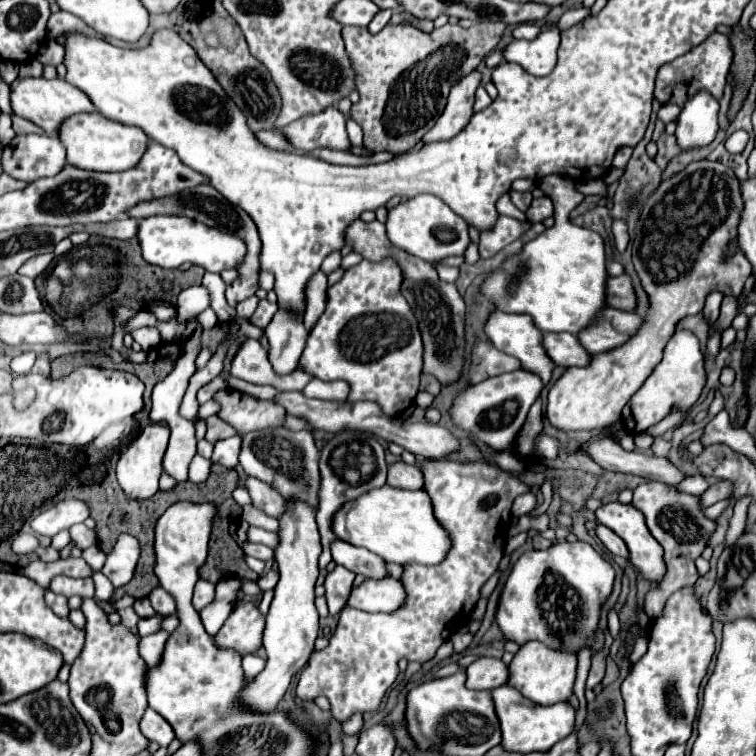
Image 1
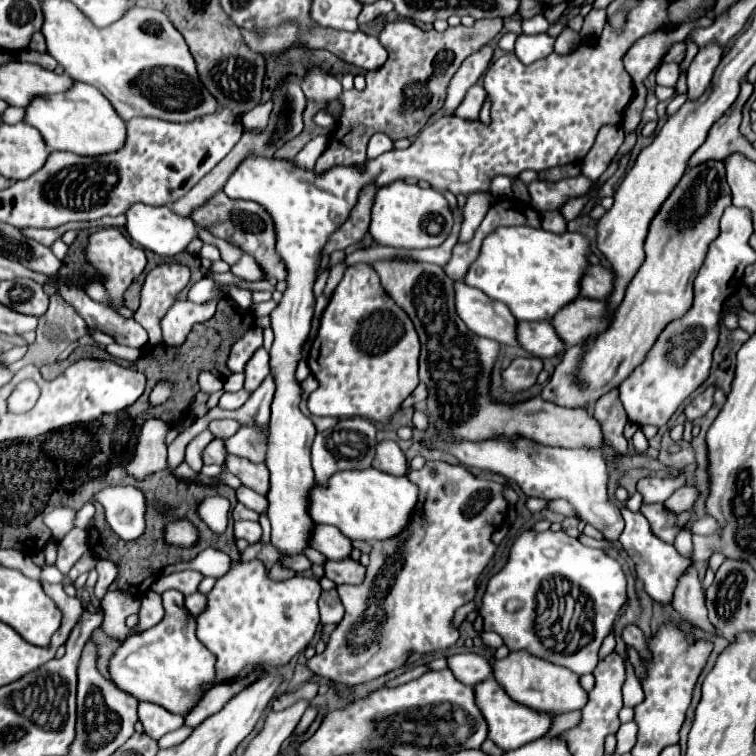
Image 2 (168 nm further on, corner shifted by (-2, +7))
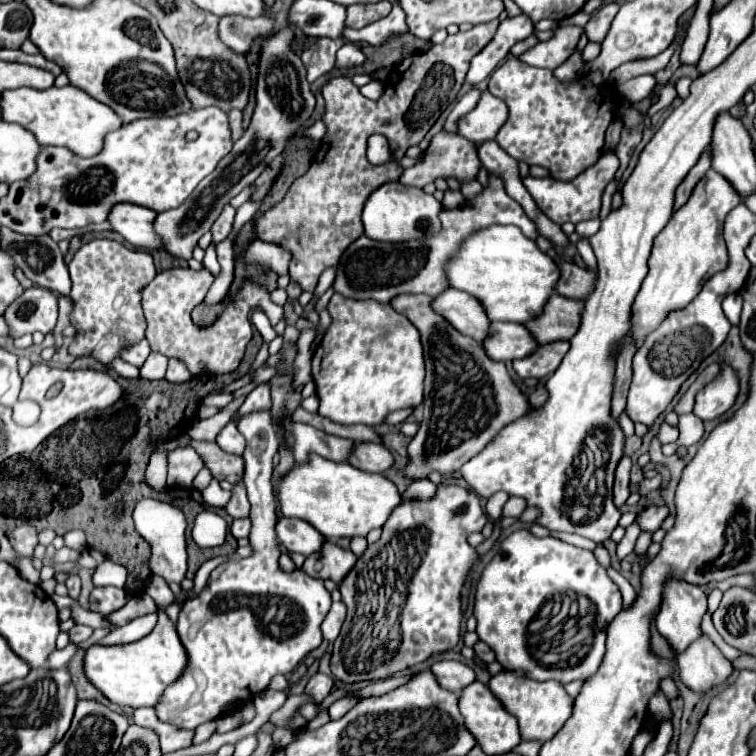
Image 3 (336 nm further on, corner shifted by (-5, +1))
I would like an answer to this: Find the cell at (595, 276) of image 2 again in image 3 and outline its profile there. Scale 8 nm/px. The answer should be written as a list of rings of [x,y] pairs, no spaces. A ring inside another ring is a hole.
[[[556,258],[562,270],[562,278],[556,284],[556,292],[564,298],[572,298],[572,300],[584,300],[588,298],[588,294],[592,294],[594,286],[596,286],[596,272],[590,268],[580,268],[576,264],[564,262],[560,258]]]

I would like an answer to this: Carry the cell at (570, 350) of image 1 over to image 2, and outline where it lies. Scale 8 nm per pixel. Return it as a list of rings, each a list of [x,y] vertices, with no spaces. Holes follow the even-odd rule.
[[[517,322],[517,342],[525,352],[539,358],[553,358],[565,350],[555,328],[547,322]]]

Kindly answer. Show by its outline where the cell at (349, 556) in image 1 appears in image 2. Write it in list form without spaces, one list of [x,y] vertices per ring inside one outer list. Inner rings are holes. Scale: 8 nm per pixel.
[[[315,524],[309,536],[309,546],[319,550],[325,558],[339,560],[351,554],[351,540],[347,540],[339,528],[331,528],[329,524]]]

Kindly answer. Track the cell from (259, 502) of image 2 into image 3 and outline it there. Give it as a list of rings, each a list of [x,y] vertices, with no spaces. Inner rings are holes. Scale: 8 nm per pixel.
[[[212,480],[208,488],[202,490],[202,496],[204,496],[204,502],[210,504],[210,506],[216,506],[216,508],[224,508],[226,502],[230,502],[232,498],[232,492],[226,492],[220,488],[218,480]]]

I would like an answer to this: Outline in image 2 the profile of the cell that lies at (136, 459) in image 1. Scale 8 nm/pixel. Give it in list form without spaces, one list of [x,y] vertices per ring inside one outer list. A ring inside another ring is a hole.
[[[147,420],[139,444],[135,448],[135,456],[131,462],[127,462],[127,472],[135,478],[143,478],[153,472],[163,472],[169,470],[167,464],[167,446],[165,446],[165,434],[167,434],[167,424],[163,420]]]

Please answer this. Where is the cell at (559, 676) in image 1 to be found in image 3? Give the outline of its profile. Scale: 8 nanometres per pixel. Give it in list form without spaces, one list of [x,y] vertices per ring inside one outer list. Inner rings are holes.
[[[504,670],[496,676],[492,676],[488,682],[490,690],[498,696],[498,700],[504,704],[504,708],[510,710],[510,714],[514,714],[518,718],[522,740],[540,740],[540,742],[550,740],[564,726],[564,722],[570,718],[572,706],[574,706],[572,698],[576,698],[576,694],[580,694],[582,684],[584,684],[582,680],[576,680],[576,682],[564,684],[564,686],[556,680],[536,682],[536,680],[526,678],[520,672],[510,672],[510,670]]]

